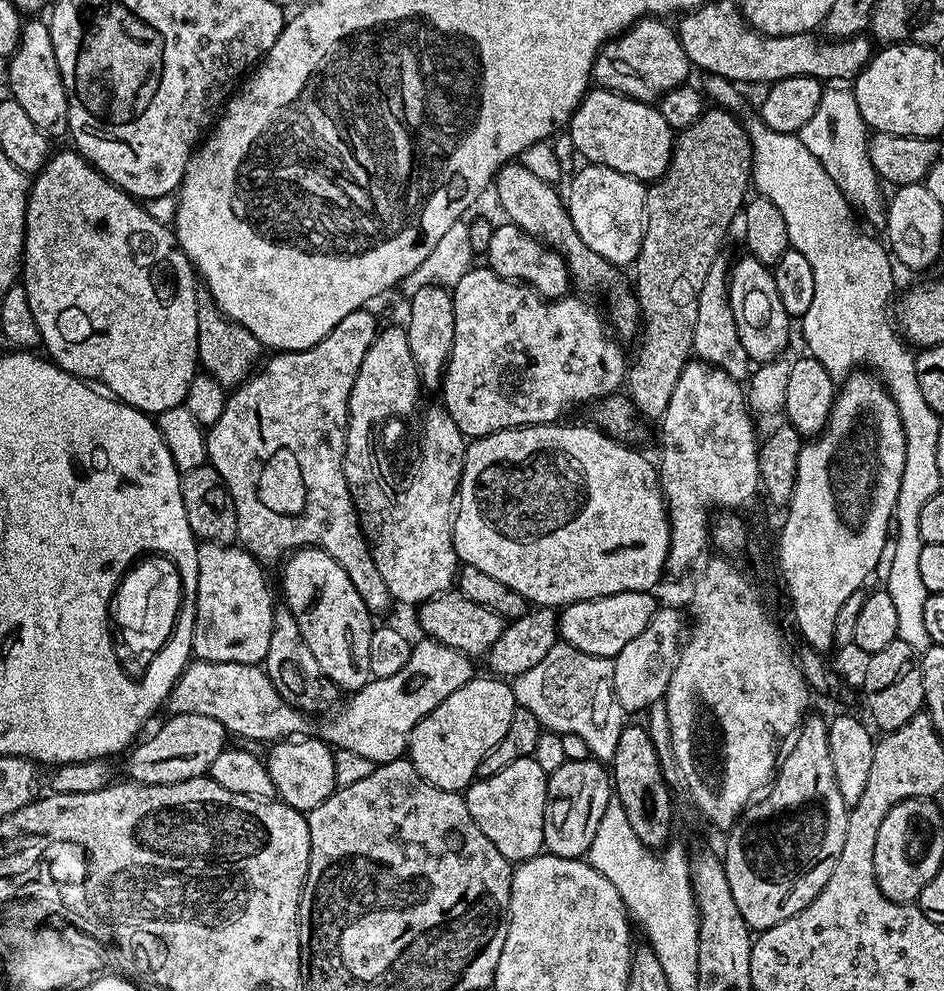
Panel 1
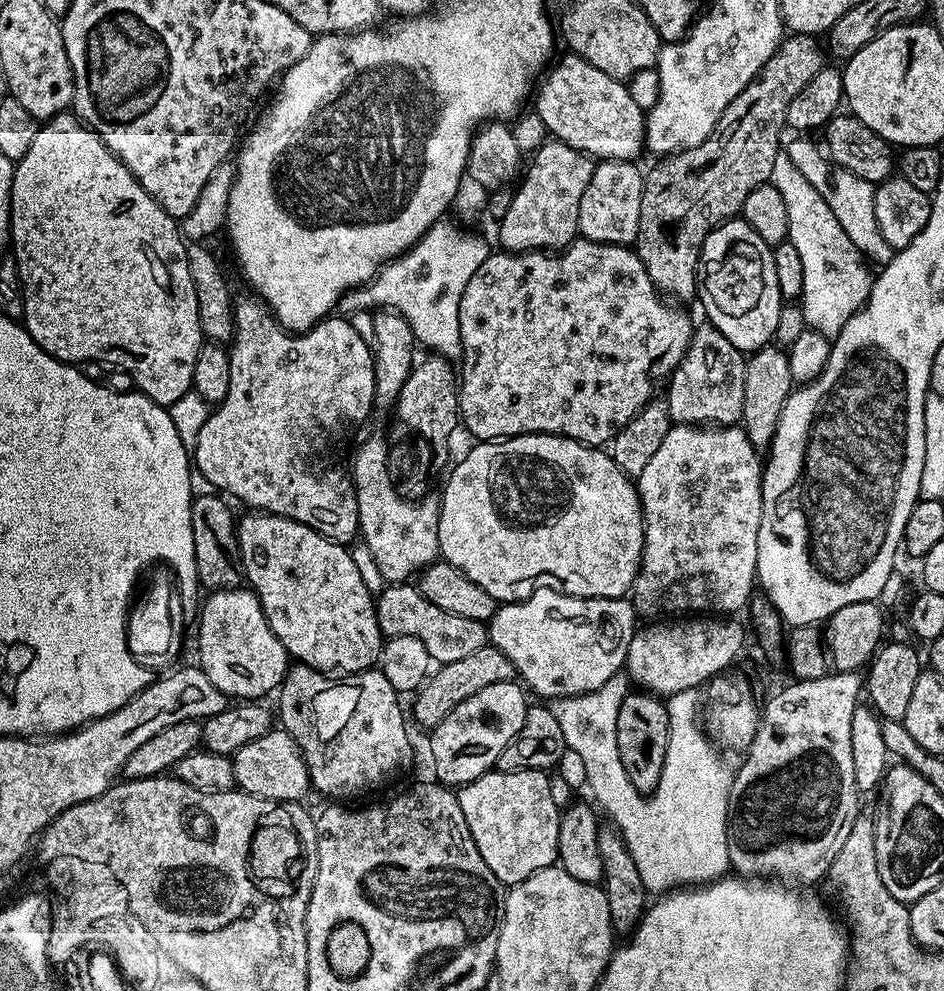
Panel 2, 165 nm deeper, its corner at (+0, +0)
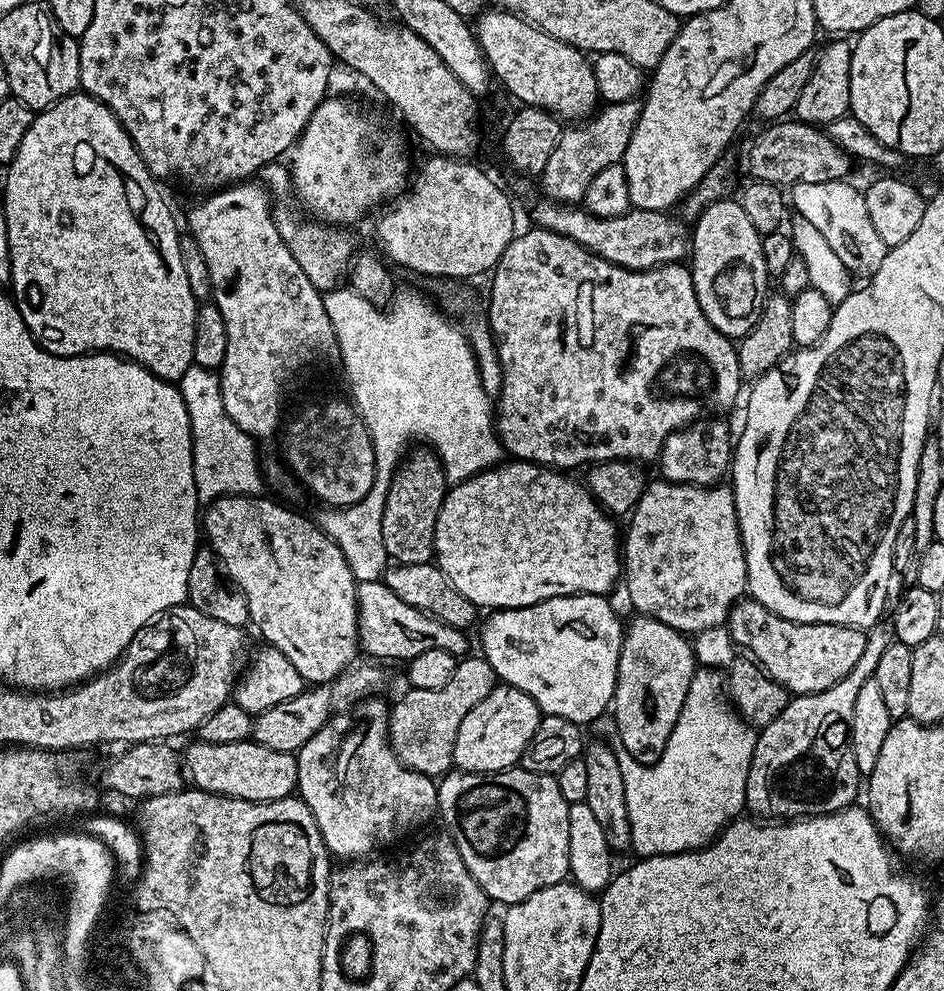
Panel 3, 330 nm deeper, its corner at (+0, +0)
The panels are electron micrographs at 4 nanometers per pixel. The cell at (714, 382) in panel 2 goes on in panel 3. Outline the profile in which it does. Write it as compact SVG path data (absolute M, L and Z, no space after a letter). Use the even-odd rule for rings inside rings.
M701 418L692 424L687 424L684 428L679 428L674 434L666 438L658 457L660 464L659 475L671 484L698 484L701 486L711 486L719 484L729 475L734 451L734 432L728 429L728 424L724 418Z

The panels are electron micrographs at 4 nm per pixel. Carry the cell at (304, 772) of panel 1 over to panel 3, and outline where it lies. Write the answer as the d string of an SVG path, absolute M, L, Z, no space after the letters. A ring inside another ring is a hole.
M251 739L229 744L195 743L183 753L182 764L187 779L201 792L233 796L235 800L281 800L297 791L298 766L293 753L270 750Z

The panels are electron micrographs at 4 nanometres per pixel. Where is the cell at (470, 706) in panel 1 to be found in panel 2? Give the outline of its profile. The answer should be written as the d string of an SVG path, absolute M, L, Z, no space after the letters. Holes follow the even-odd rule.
M510 680L494 682L478 690L478 694L470 694L466 702L458 702L458 706L454 706L454 710L450 710L450 714L446 714L446 718L436 728L431 729L432 764L436 767L435 779L439 783L445 786L463 786L495 769L502 750L506 750L506 746L510 746L518 730L522 730L522 722L530 707L530 701L524 697L523 691L525 692L525 689L519 683Z

